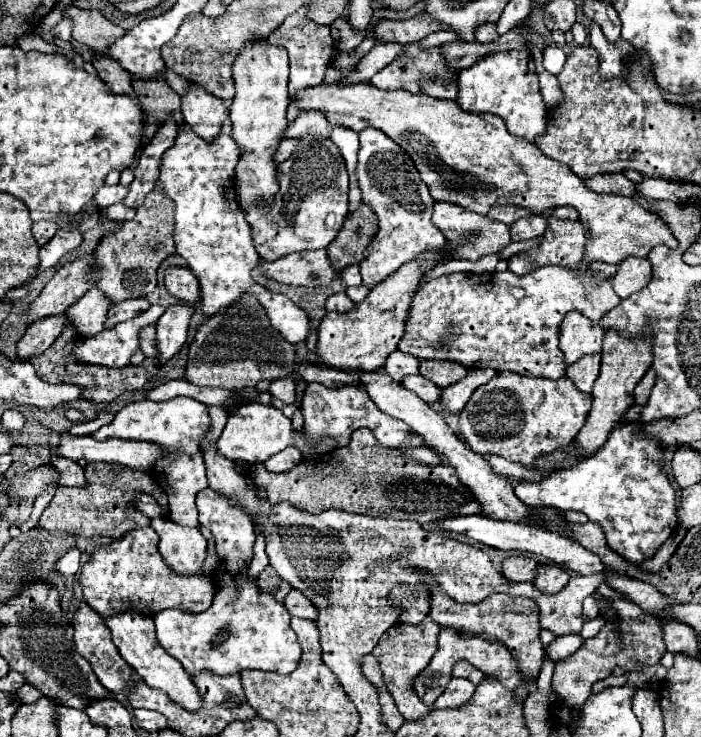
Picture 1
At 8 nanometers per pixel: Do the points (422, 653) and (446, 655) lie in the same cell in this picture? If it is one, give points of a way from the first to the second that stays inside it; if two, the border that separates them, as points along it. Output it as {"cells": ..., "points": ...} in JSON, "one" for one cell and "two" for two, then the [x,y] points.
{"cells":"two","points":[[431,708],[418,697],[416,690],[413,688],[413,682],[428,667],[432,657],[436,654],[441,628]]}

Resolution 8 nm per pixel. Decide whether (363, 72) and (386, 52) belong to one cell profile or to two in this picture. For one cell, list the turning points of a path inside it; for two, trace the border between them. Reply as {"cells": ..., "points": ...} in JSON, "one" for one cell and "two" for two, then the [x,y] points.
{"cells":"one","points":[[372,60]]}

